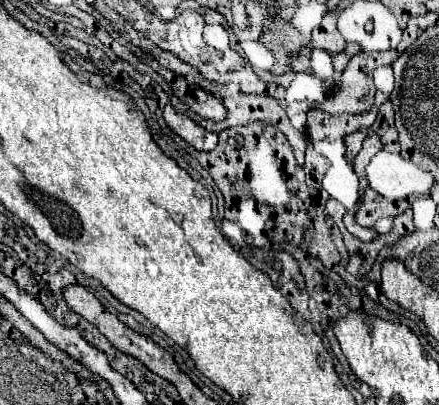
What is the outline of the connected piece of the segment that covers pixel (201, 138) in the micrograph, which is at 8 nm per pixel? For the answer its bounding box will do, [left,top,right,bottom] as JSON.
[163,104,217,152]

